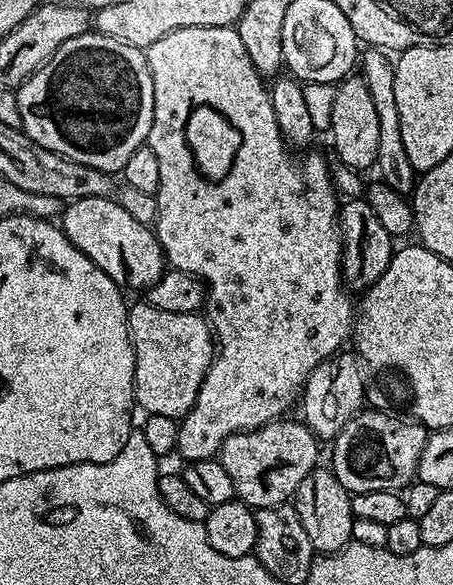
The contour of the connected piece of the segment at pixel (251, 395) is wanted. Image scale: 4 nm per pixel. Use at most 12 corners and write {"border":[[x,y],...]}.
{"border":[[236,27],[147,49],[157,241],[212,460],[355,327],[339,199]]}

